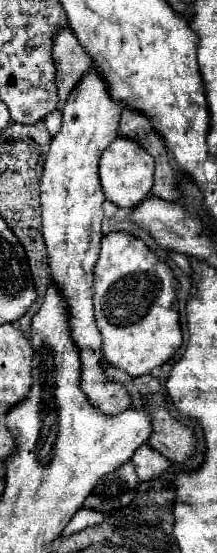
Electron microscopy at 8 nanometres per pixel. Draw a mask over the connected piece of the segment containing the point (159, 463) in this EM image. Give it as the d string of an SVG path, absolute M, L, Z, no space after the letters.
M143 445L143 449L137 449L131 461L135 463L135 471L141 481L157 479L171 467L171 461L161 453L157 453L155 449L151 449L149 445Z

